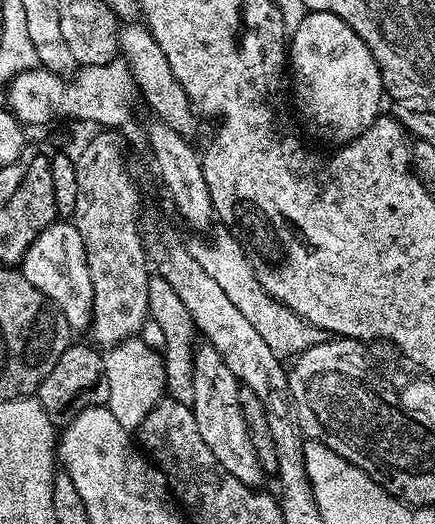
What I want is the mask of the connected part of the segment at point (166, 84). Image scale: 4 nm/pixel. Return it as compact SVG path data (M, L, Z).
M128 21L120 27L119 54L128 64L142 99L148 102L149 109L156 114L153 116L159 122L170 125L170 129L174 129L178 134L192 137L196 131L197 112L188 99L188 94L182 89L182 85L178 85L178 81L170 69L170 61L166 61L166 57L162 53L162 45L158 45L158 41L154 41L154 37L143 22Z

